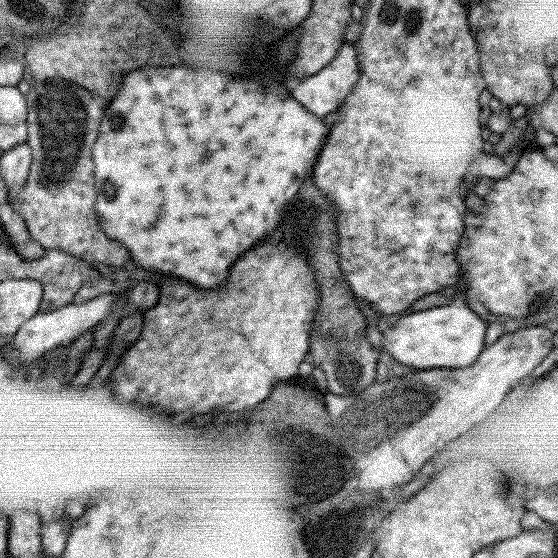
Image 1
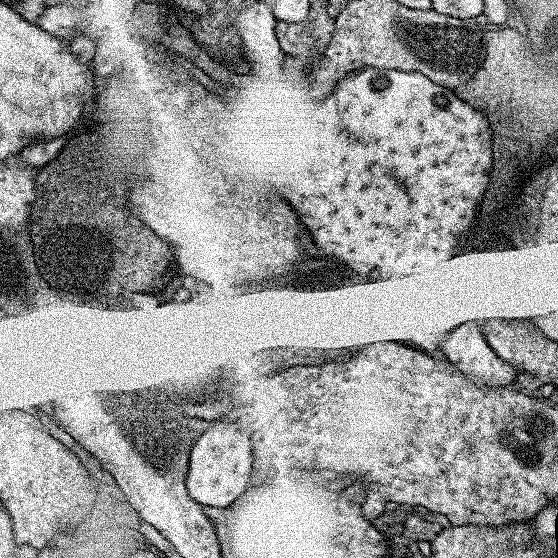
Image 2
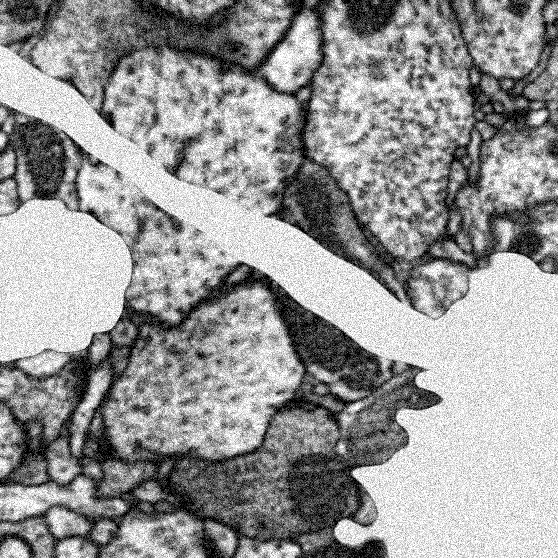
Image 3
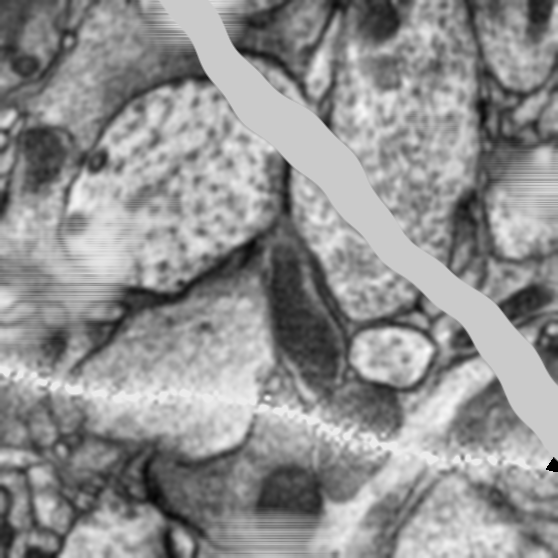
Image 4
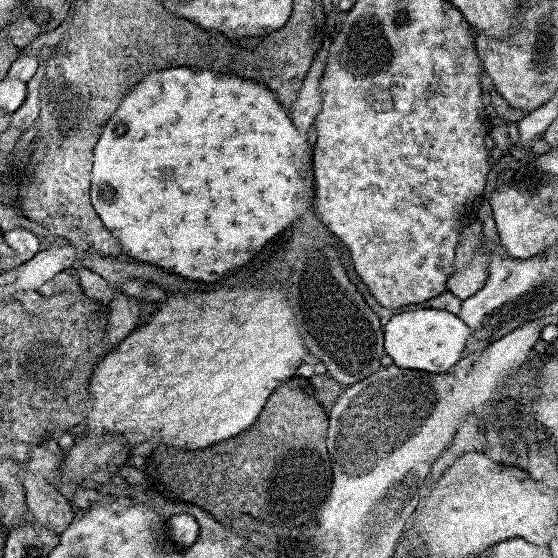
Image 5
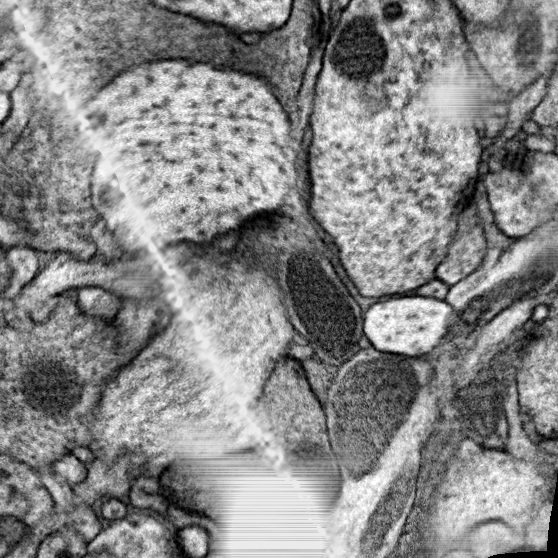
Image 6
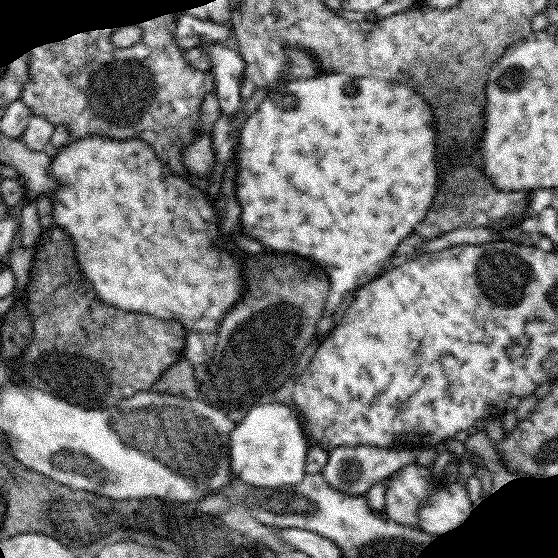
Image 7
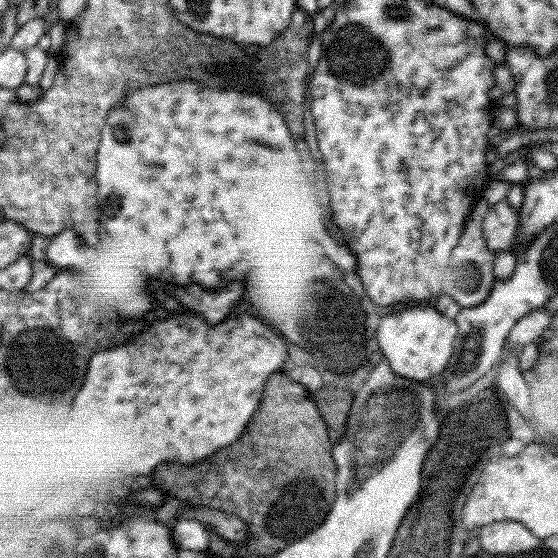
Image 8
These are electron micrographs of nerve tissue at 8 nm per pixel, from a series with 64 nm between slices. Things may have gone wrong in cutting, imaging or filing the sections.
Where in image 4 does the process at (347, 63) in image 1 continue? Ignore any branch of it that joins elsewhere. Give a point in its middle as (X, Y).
(318, 80)

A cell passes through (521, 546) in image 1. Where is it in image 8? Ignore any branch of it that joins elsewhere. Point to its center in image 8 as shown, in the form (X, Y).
(502, 537)

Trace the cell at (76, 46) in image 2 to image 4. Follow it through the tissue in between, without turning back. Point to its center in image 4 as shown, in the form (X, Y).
(84, 502)

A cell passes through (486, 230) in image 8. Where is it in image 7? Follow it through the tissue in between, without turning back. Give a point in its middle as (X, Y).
(409, 489)

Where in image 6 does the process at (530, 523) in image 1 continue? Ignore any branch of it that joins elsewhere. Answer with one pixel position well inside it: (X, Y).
(539, 535)

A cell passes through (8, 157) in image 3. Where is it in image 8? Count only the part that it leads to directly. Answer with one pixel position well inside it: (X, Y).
(37, 58)

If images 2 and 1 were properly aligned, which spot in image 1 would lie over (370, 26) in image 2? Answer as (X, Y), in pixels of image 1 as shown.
(55, 210)

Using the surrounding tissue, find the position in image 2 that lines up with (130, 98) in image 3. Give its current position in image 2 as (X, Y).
(455, 133)

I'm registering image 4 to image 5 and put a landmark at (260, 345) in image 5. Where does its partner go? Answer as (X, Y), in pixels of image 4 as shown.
(233, 353)

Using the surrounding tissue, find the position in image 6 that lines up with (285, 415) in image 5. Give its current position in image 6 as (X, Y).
(284, 401)

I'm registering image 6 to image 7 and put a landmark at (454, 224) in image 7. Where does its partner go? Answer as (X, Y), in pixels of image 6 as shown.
(297, 78)

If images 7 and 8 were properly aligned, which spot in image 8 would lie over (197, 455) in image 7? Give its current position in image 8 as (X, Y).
(403, 408)

